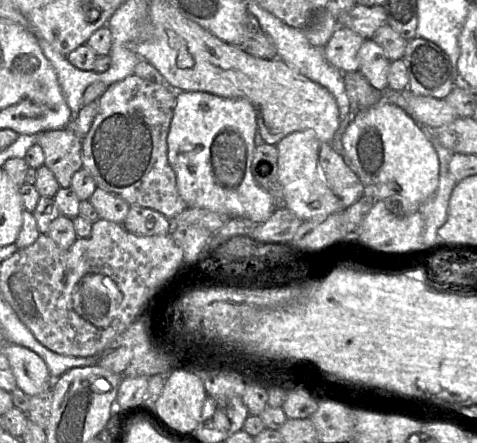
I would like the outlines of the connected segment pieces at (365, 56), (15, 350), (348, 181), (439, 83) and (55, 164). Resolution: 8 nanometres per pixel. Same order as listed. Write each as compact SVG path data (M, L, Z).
M373 39L364 40L358 52L358 59L359 71L373 87L378 90L388 87L387 76L391 61Z
M6 343L5 354L12 368L16 386L28 396L52 391L54 380L43 359L34 351L17 344Z
M295 131L282 138L277 147L277 176L282 186L285 207L302 221L324 218L343 212L364 195L364 186L344 158L331 146L321 141L313 131Z
M416 36L408 41L402 59L413 94L445 99L455 87L449 56L435 43Z
M71 127L37 134L44 152L44 164L52 171L60 187L71 186L73 174L82 168L82 139Z

